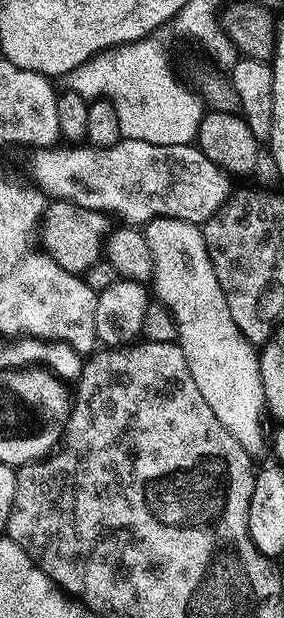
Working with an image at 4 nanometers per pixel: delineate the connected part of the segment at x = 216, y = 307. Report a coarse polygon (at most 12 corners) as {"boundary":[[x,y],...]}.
{"boundary":[[201,226],[142,229],[190,375],[246,452],[265,448],[260,355]]}

